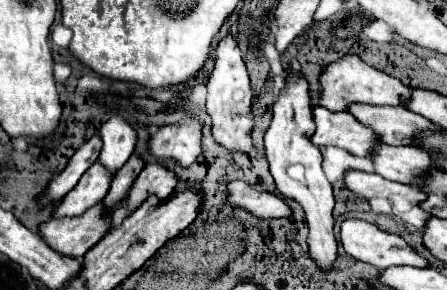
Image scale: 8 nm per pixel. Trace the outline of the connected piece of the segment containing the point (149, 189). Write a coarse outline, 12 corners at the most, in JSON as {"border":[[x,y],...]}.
{"border":[[146,165],[124,207],[132,213],[152,195],[168,199],[178,179],[166,167]]}

